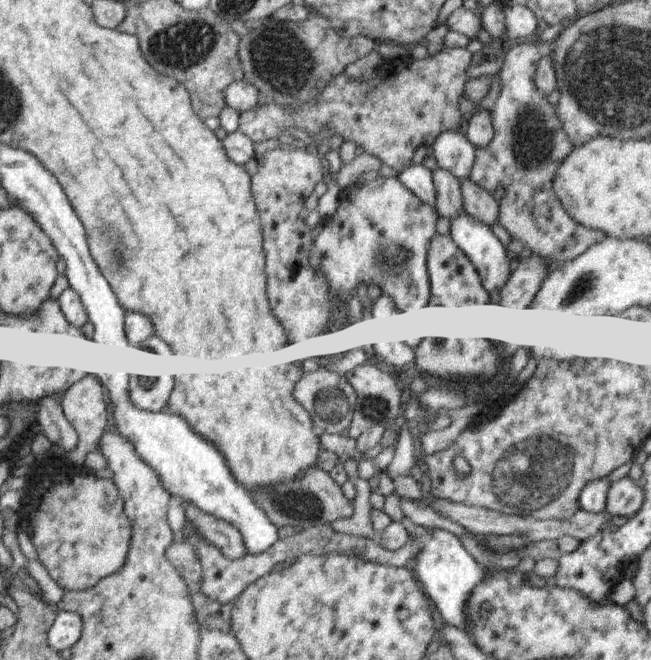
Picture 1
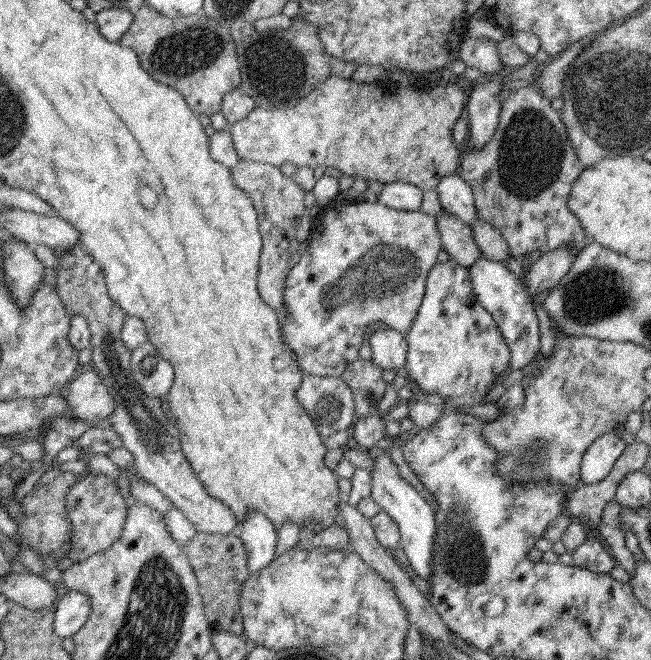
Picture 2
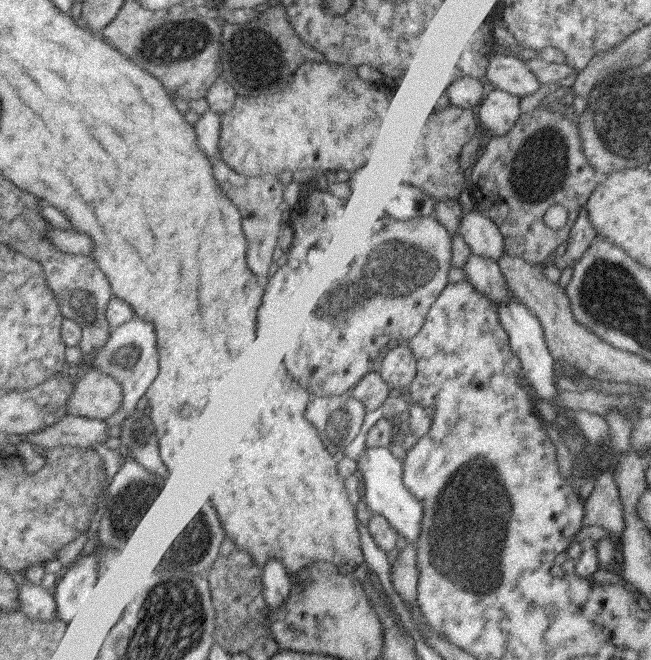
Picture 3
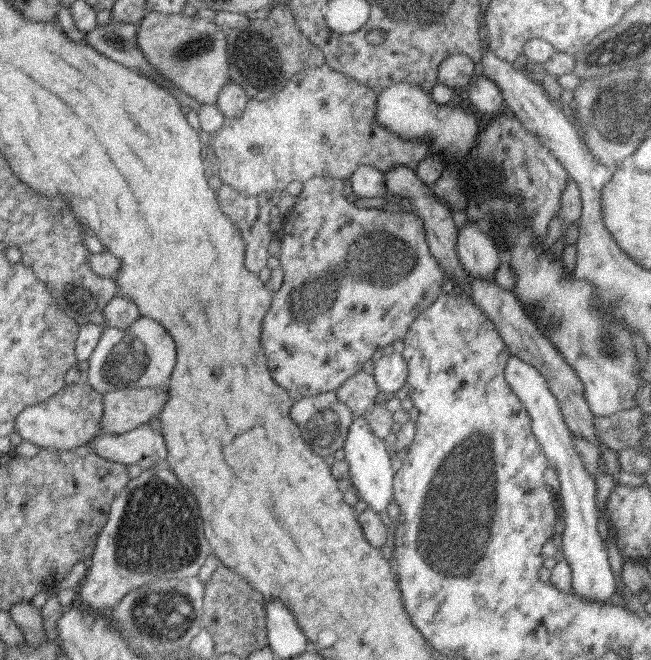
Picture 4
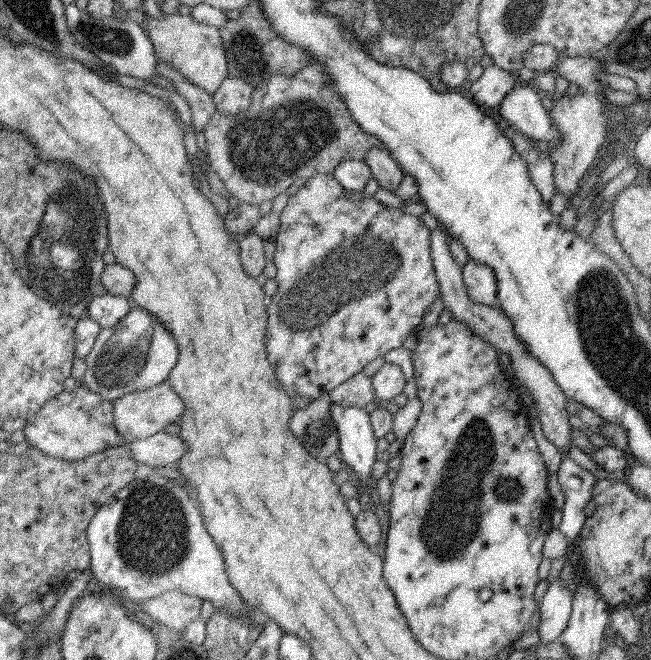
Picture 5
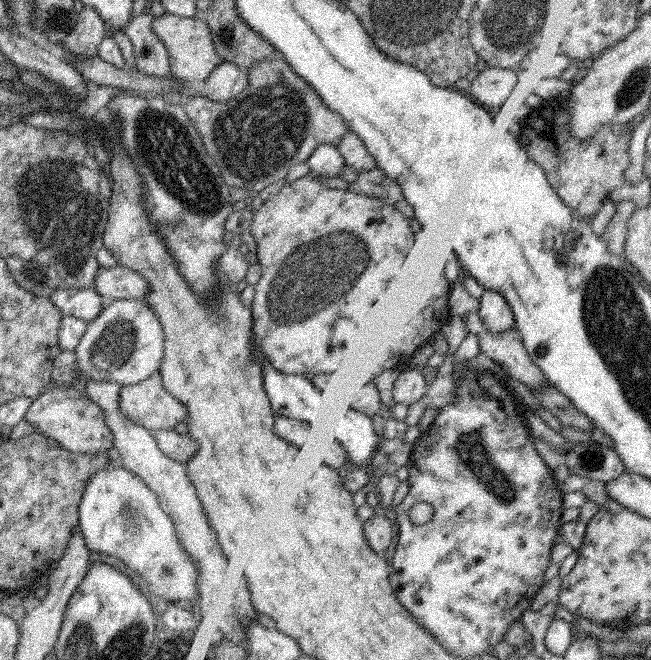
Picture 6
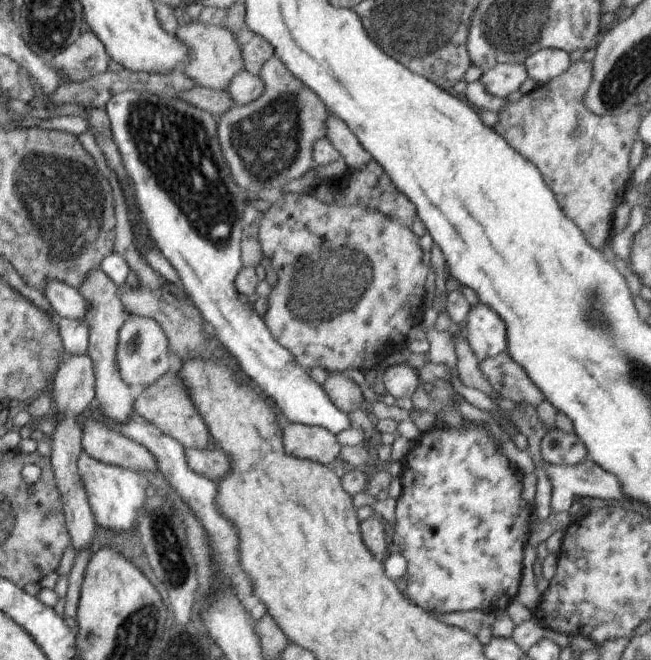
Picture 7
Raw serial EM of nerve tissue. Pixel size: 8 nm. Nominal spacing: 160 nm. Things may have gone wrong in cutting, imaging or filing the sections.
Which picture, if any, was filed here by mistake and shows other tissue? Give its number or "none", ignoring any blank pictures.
none

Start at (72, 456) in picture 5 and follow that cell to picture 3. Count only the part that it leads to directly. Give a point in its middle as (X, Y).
(21, 413)

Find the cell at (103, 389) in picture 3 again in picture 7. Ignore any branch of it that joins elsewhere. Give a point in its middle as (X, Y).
(166, 404)

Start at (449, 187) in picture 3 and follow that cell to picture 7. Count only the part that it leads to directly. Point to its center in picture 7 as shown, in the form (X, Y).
(267, 144)

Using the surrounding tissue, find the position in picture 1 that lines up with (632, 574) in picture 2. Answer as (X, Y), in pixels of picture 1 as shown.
(632, 594)

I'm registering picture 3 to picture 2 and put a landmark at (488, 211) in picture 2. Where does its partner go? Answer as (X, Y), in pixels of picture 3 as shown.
(499, 217)

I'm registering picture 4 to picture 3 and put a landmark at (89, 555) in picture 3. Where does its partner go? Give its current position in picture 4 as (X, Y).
(104, 563)

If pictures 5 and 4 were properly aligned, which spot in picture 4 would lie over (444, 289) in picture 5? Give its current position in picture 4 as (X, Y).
(444, 289)

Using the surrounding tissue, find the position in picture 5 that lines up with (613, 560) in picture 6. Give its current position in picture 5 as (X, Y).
(601, 553)

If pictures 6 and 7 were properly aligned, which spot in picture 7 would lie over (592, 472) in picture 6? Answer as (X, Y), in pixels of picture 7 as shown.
(573, 462)

